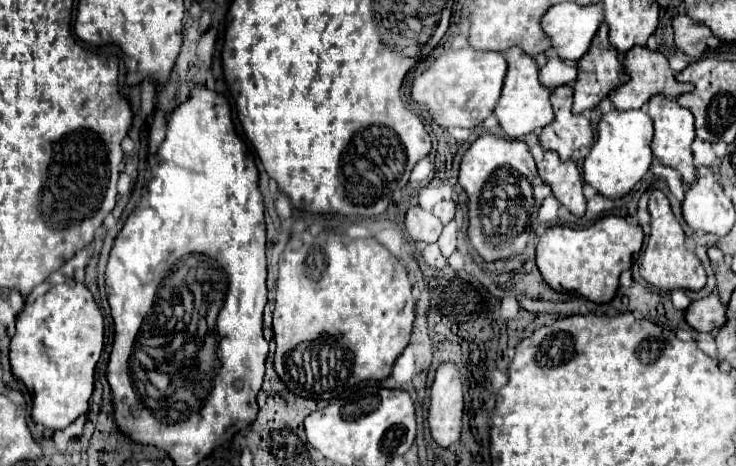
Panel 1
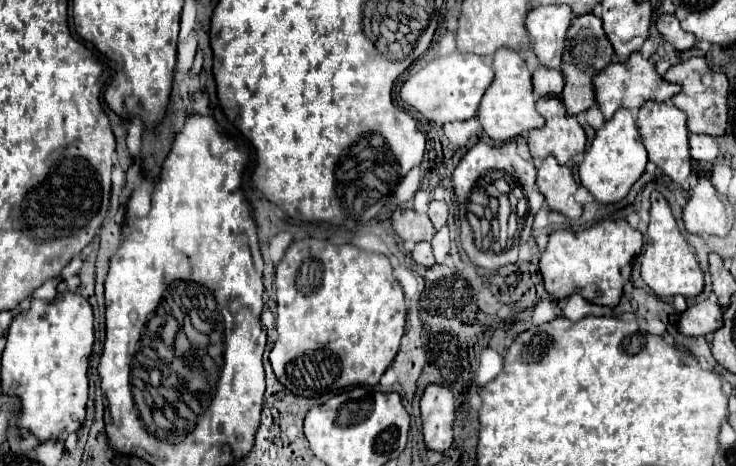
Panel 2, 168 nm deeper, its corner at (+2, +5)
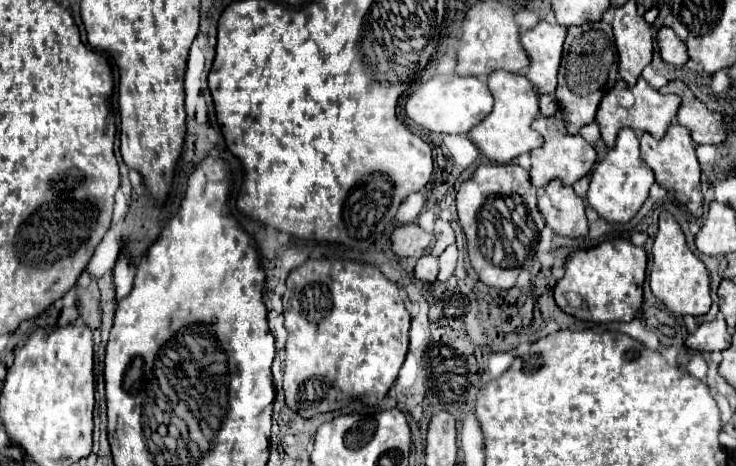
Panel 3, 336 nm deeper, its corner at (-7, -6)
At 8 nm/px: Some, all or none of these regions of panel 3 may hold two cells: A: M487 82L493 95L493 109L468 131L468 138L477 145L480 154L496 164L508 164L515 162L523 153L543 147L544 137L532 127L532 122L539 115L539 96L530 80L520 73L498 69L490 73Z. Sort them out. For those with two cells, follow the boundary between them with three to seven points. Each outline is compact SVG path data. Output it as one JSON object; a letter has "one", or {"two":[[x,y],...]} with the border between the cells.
{"A":"one"}

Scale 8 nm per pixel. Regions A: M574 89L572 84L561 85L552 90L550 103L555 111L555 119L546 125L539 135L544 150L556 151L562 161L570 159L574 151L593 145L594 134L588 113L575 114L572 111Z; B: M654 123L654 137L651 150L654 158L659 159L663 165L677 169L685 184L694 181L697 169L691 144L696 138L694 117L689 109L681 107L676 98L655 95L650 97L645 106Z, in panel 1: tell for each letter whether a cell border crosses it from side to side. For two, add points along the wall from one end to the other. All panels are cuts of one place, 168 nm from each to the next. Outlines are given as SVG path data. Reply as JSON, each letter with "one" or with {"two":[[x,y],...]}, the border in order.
{"A":"one","B":"one"}

